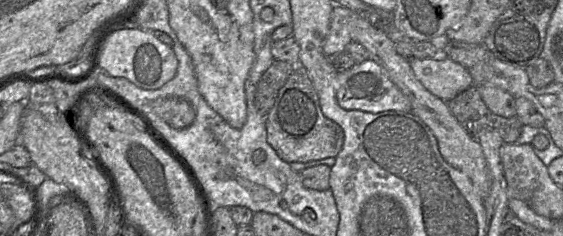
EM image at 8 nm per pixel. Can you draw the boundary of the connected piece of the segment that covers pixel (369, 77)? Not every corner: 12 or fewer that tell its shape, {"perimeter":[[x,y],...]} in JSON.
{"perimeter":[[368,59],[338,71],[346,110],[411,111],[386,70]]}

